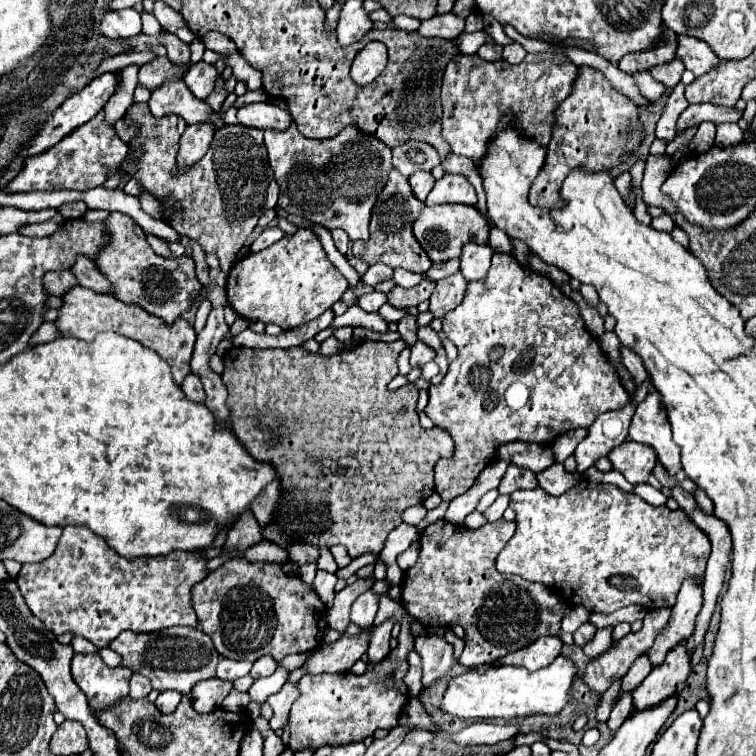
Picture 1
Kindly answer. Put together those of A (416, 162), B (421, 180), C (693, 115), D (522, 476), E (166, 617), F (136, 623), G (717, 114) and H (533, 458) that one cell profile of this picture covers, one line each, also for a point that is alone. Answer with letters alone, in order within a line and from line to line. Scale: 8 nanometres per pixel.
A
B
C G
D
E F
H

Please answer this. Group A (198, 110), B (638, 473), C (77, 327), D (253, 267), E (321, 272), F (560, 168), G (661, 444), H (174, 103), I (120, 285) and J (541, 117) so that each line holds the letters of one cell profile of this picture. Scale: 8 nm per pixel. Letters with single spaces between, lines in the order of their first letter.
A H
B
C
D E
F
G
I
J

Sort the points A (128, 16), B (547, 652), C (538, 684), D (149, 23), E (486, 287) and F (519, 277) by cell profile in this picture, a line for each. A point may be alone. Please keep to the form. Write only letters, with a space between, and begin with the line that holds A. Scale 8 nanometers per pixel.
A
B
C
D
E F

